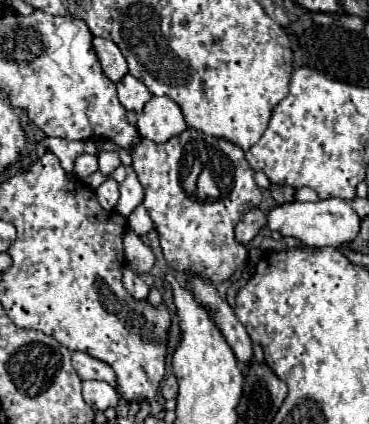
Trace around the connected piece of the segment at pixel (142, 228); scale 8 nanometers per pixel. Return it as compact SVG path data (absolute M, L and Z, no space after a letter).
M139 205L137 211L135 211L135 215L131 215L131 229L135 229L137 235L147 235L153 229L149 211L143 205Z

